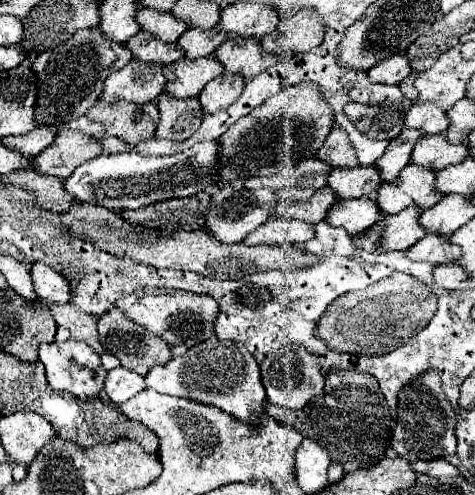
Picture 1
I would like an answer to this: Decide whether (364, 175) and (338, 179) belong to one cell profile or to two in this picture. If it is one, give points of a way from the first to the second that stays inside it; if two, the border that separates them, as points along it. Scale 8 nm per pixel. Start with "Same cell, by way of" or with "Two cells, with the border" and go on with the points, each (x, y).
Same cell, by way of (351, 176)

